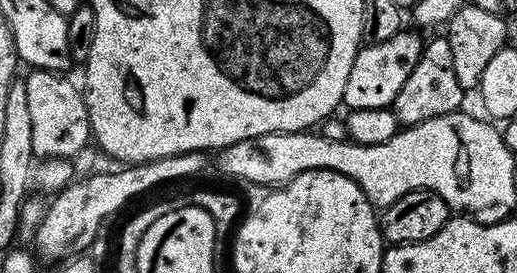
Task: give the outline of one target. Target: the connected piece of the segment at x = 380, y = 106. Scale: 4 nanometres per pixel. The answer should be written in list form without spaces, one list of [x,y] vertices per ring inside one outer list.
[[[401,28],[390,40],[370,42],[361,45],[354,56],[354,65],[350,68],[350,76],[346,80],[343,105],[353,110],[383,110],[391,107],[394,96],[398,96],[402,84],[406,84],[410,72],[414,72],[414,64],[418,64],[418,56],[422,56],[425,39],[415,34],[415,29]]]

